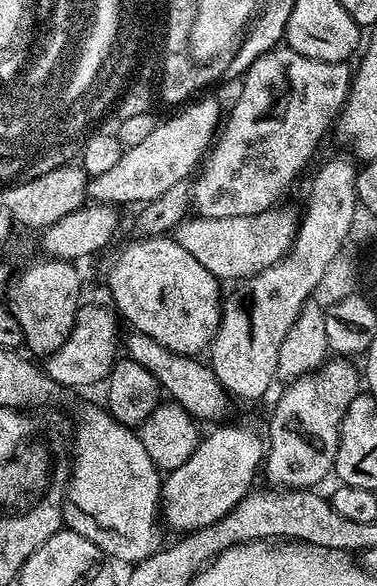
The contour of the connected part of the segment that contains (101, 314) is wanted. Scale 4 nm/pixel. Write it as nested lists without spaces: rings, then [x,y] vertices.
[[[83,305],[79,309],[78,319],[74,322],[70,338],[64,340],[64,344],[58,349],[57,354],[51,354],[45,359],[45,372],[52,380],[56,380],[59,388],[66,388],[66,386],[94,386],[97,382],[99,385],[105,383],[106,379],[110,377],[114,363],[120,357],[120,334],[118,338],[118,322],[120,323],[120,318],[109,305],[106,306]]]

